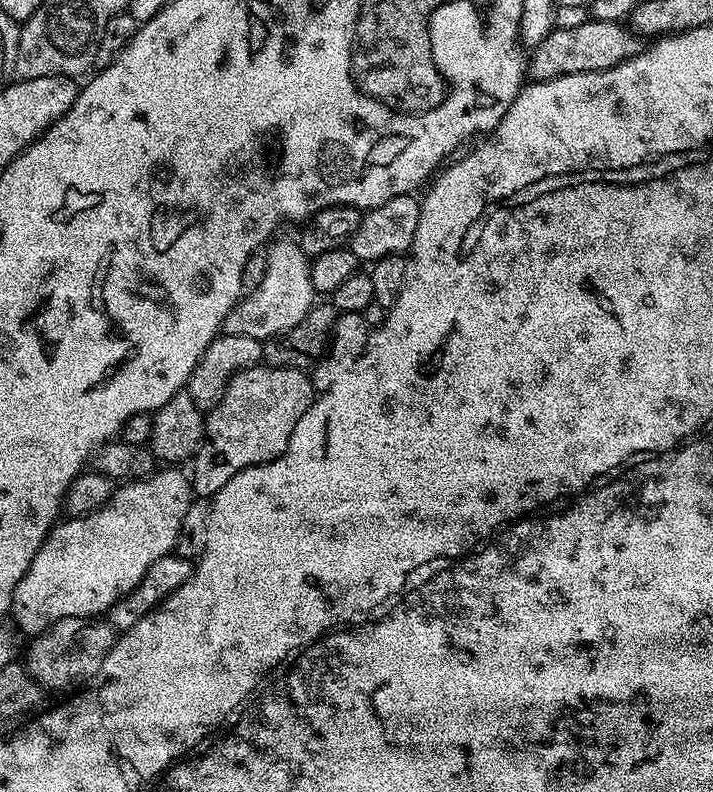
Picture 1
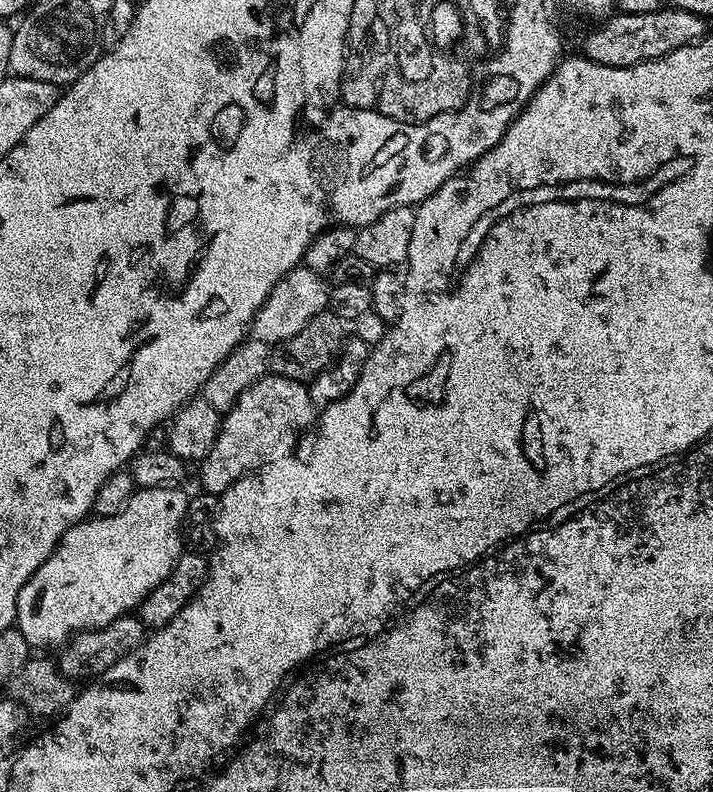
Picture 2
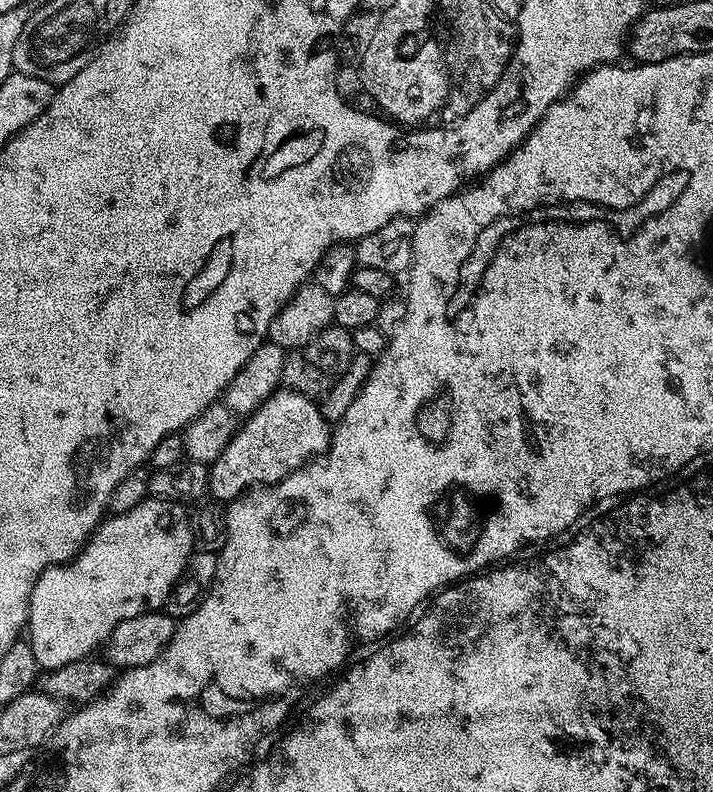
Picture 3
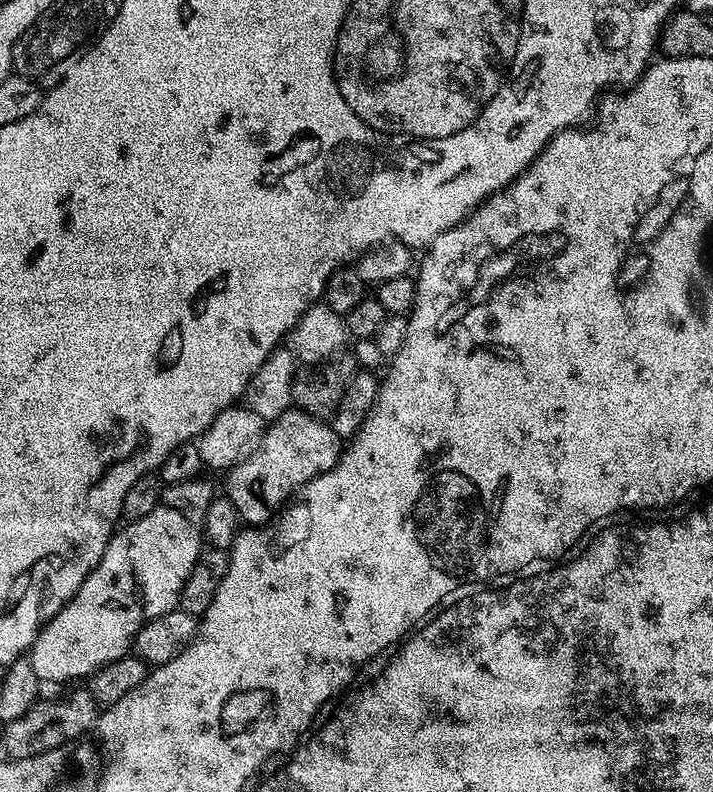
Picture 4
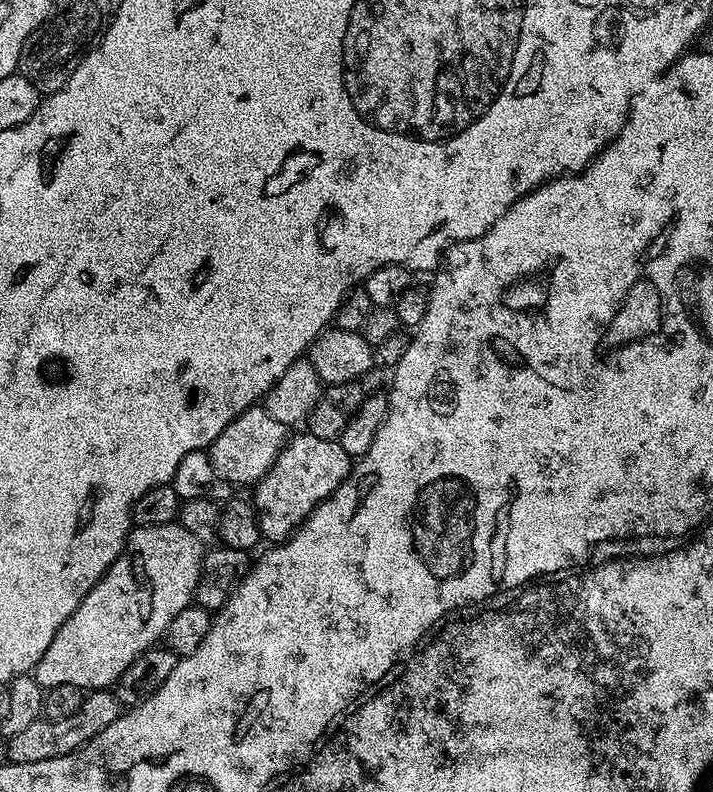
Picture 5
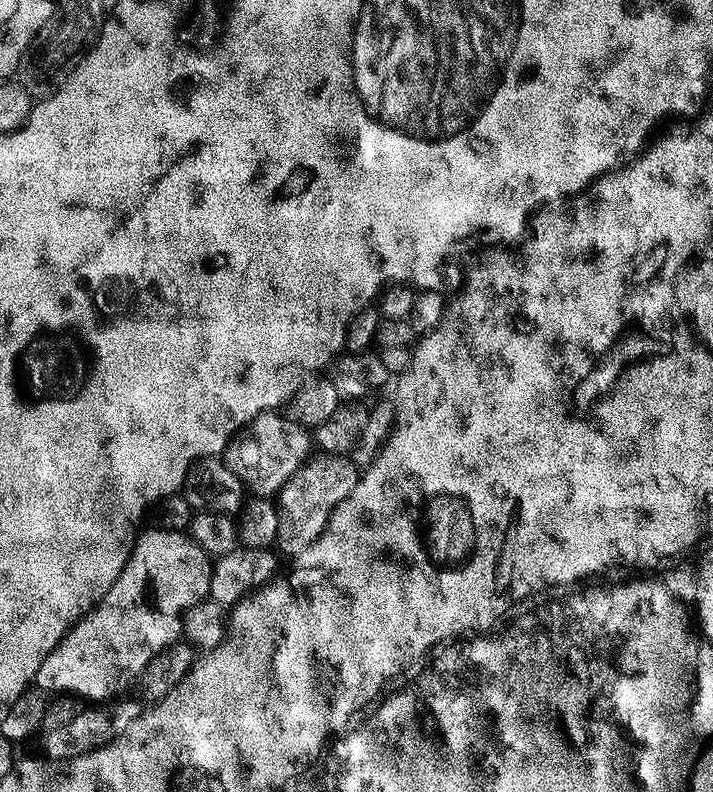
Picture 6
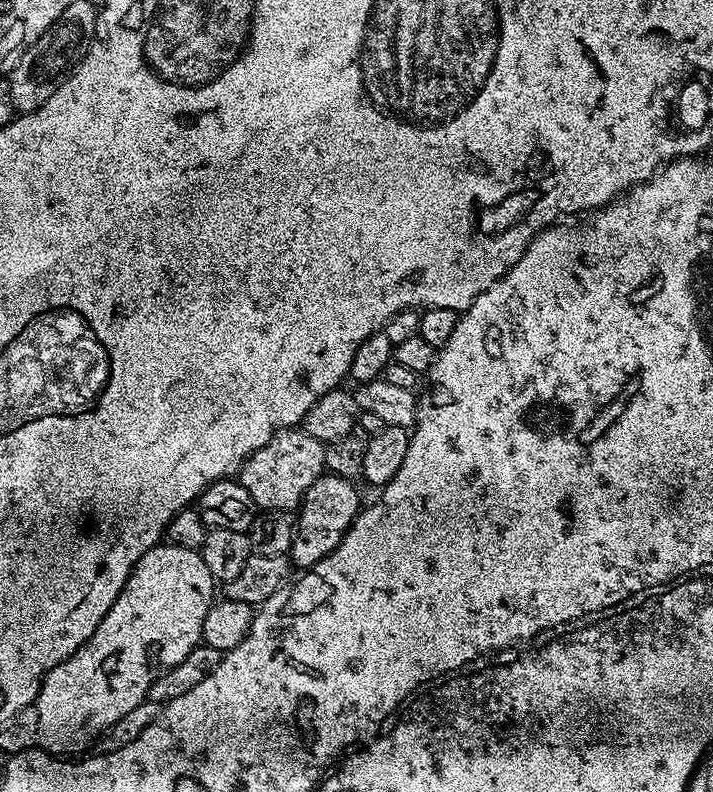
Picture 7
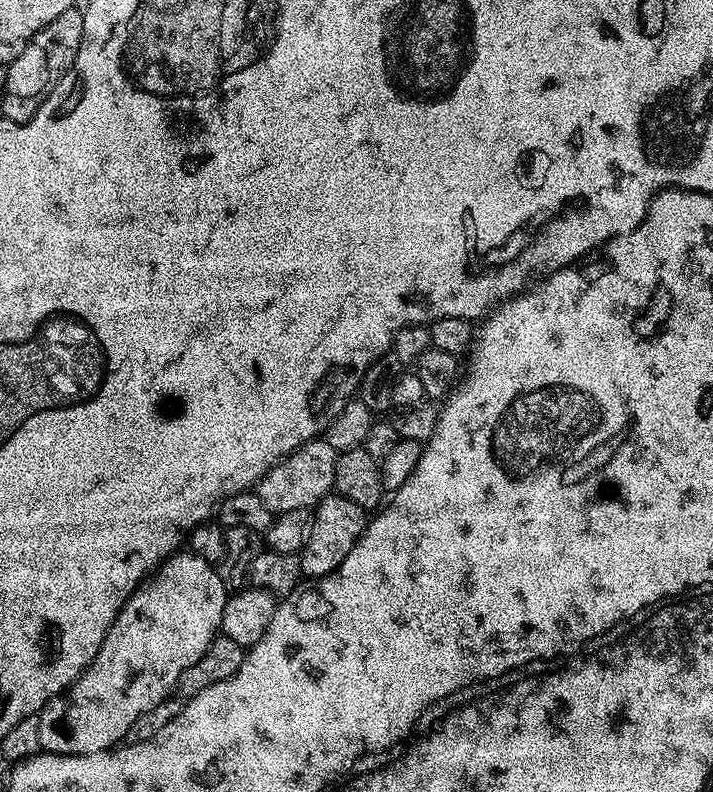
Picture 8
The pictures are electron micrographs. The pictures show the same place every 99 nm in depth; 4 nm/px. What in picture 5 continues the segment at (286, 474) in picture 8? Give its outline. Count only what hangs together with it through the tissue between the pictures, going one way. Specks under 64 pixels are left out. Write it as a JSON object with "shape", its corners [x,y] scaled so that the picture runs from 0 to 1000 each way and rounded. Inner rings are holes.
{"shape":[[[355,513],[328,528],[323,538],[317,538],[317,543],[311,543],[306,553],[300,553],[290,573],[295,583],[300,583],[300,593],[310,607],[356,614],[381,592],[405,551],[407,545],[400,535],[384,533],[384,528],[379,528],[369,513]]]}

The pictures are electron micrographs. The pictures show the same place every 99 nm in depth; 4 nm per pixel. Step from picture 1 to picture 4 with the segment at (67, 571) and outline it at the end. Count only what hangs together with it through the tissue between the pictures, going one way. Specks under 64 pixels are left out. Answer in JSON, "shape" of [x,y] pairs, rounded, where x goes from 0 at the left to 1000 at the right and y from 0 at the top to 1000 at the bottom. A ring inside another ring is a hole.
{"shape":[[[222,639],[216,644],[210,644],[210,649],[205,649],[205,654],[178,658],[173,665],[158,672],[154,684],[140,706],[140,713],[123,726],[121,735],[115,735],[115,740],[104,750],[104,755],[95,759],[94,763],[87,764],[77,775],[66,779],[62,792],[50,802],[50,809],[45,812],[42,819],[42,832],[48,841],[48,851],[53,851],[53,856],[59,861],[67,862],[69,859],[73,864],[84,864],[88,859],[112,859],[116,854],[118,857],[126,856],[139,843],[146,843],[161,833],[170,833],[171,830],[181,827],[198,790],[216,780],[222,780],[227,775],[248,771],[252,761],[252,751],[255,750],[255,740],[261,740],[261,730],[266,730],[266,720],[272,720],[272,710],[278,710],[282,696],[282,668],[271,658],[255,654],[255,649],[250,649],[250,644]]]}

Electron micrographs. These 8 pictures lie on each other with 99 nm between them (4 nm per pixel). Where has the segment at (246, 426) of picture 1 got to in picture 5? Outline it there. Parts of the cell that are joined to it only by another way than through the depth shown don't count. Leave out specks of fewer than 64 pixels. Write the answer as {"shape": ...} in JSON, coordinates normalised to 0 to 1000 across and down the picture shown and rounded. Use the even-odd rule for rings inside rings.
{"shape":[[[422,544],[422,551],[411,549],[390,573],[384,588],[370,604],[356,612],[352,635],[365,648],[365,674],[383,688],[397,687],[432,650],[473,616],[494,595],[495,577],[480,568],[475,554],[459,556]]]}

